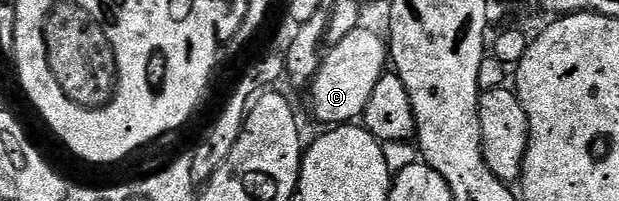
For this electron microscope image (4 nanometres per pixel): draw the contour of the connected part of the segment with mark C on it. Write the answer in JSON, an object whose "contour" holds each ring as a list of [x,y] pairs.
{"contour":[[[361,26],[350,30],[342,42],[331,45],[323,53],[320,73],[311,81],[312,88],[312,112],[324,123],[324,126],[339,126],[359,121],[366,110],[366,102],[370,102],[370,94],[374,94],[374,86],[383,78],[390,64],[390,48],[384,40],[372,28]]]}

